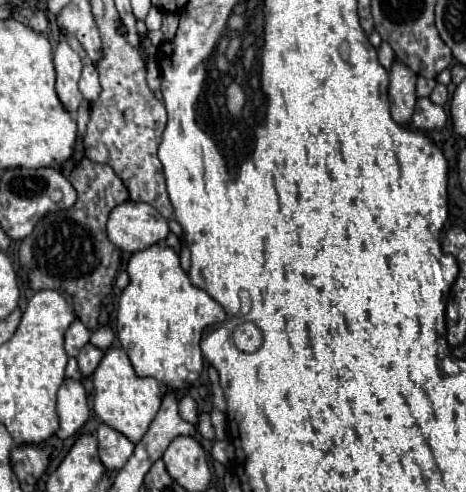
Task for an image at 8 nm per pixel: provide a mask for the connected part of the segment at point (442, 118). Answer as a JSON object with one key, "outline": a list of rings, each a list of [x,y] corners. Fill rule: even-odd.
{"outline":[[[417,99],[415,113],[413,113],[413,127],[419,131],[441,131],[445,127],[447,115],[443,107],[431,103],[429,99]]]}

